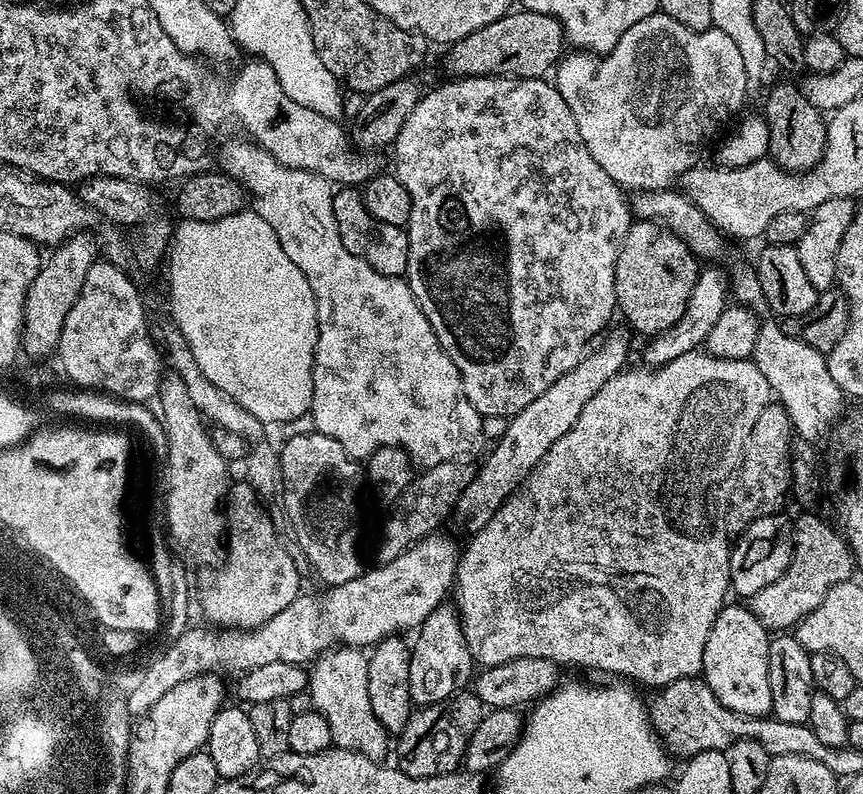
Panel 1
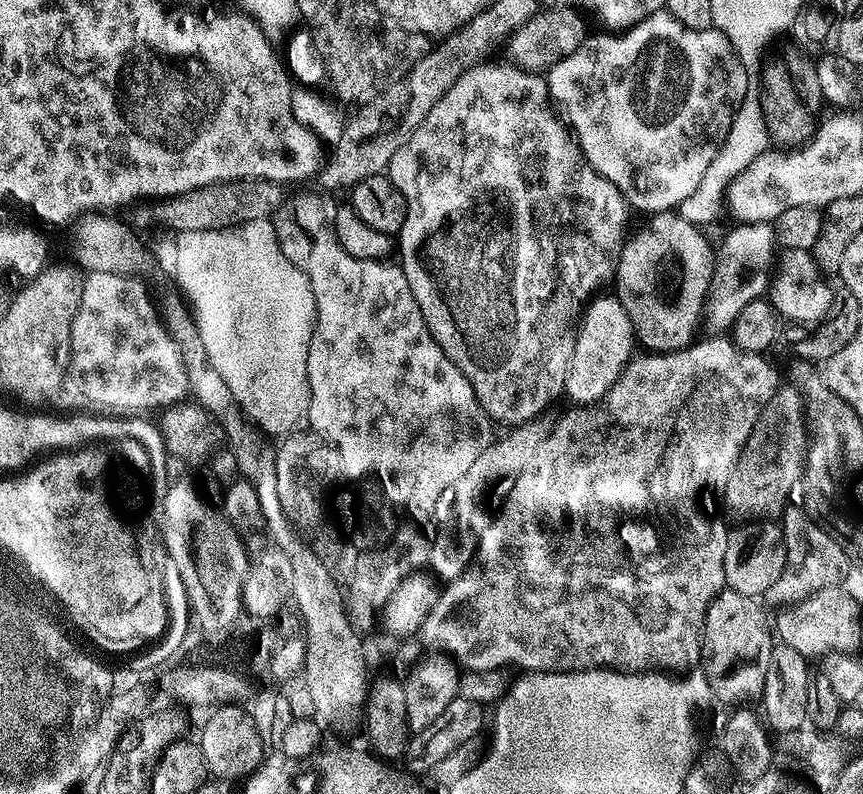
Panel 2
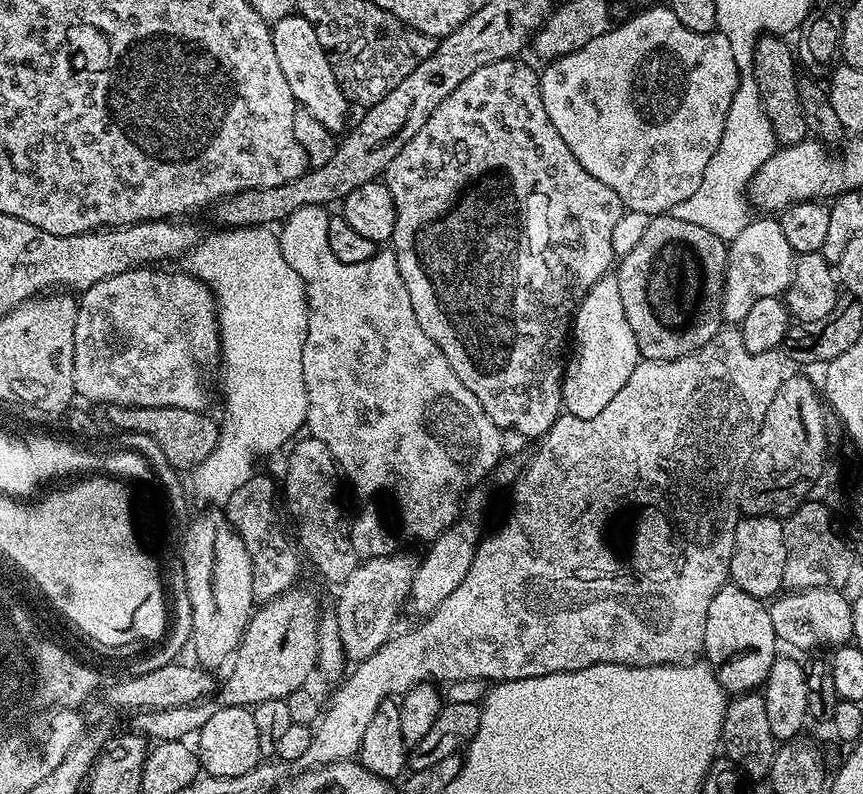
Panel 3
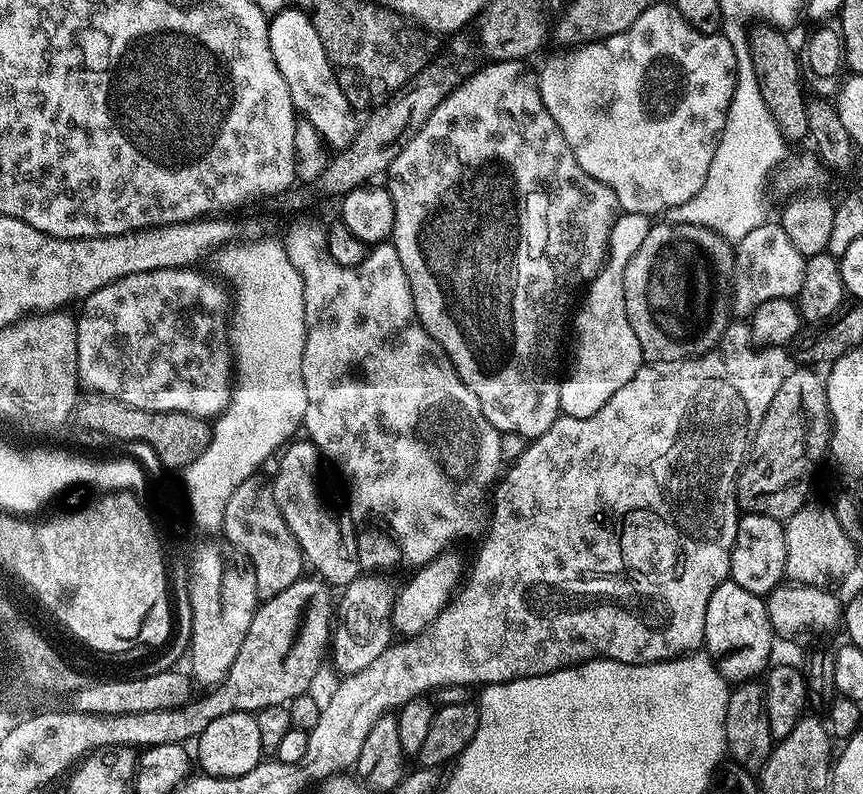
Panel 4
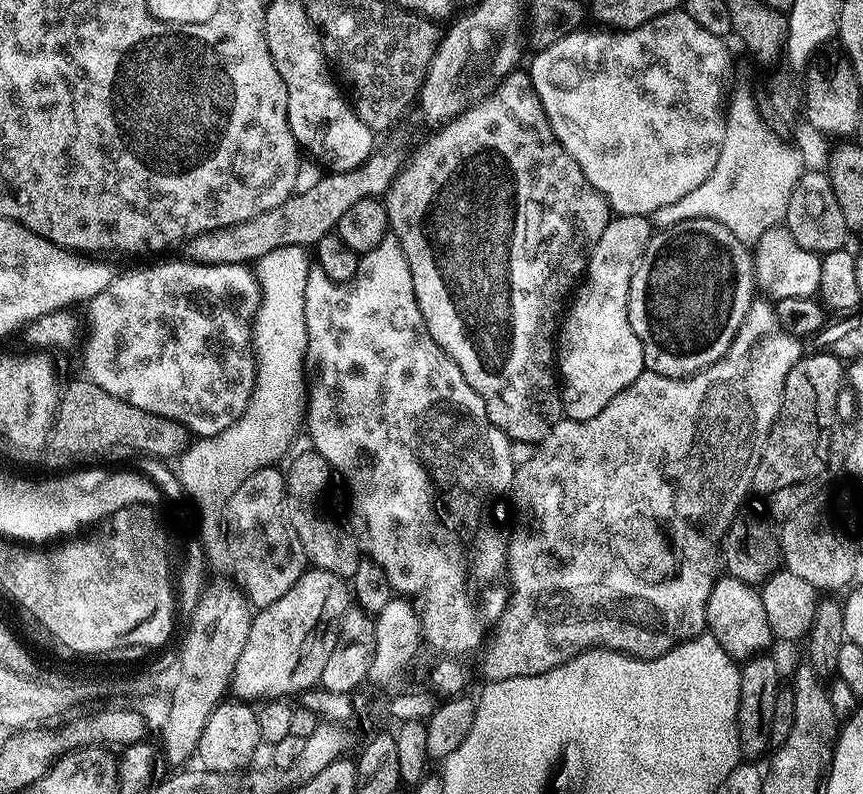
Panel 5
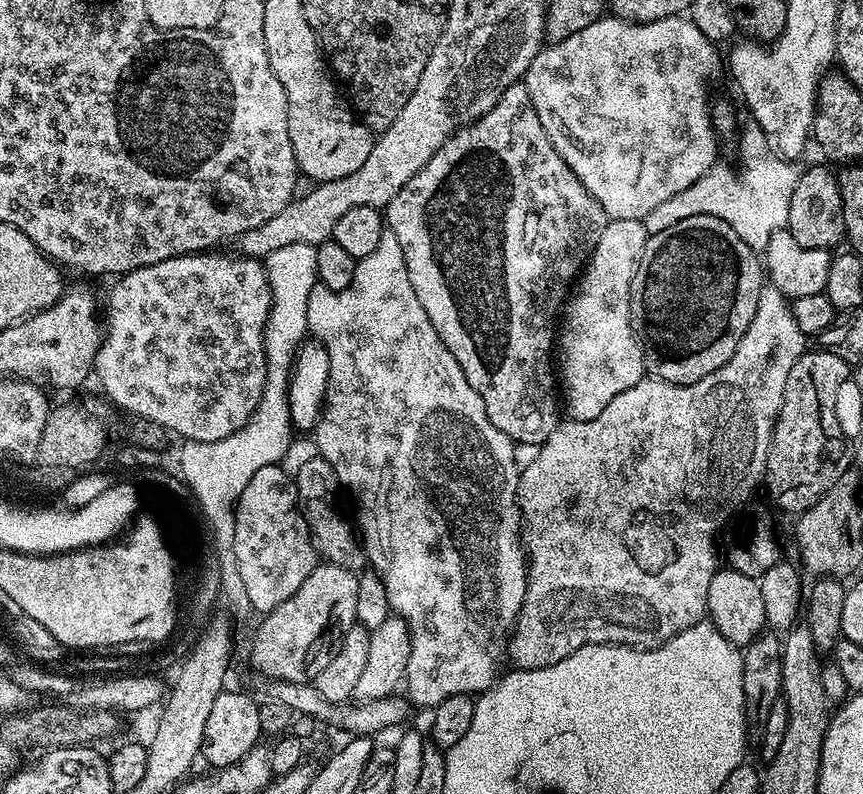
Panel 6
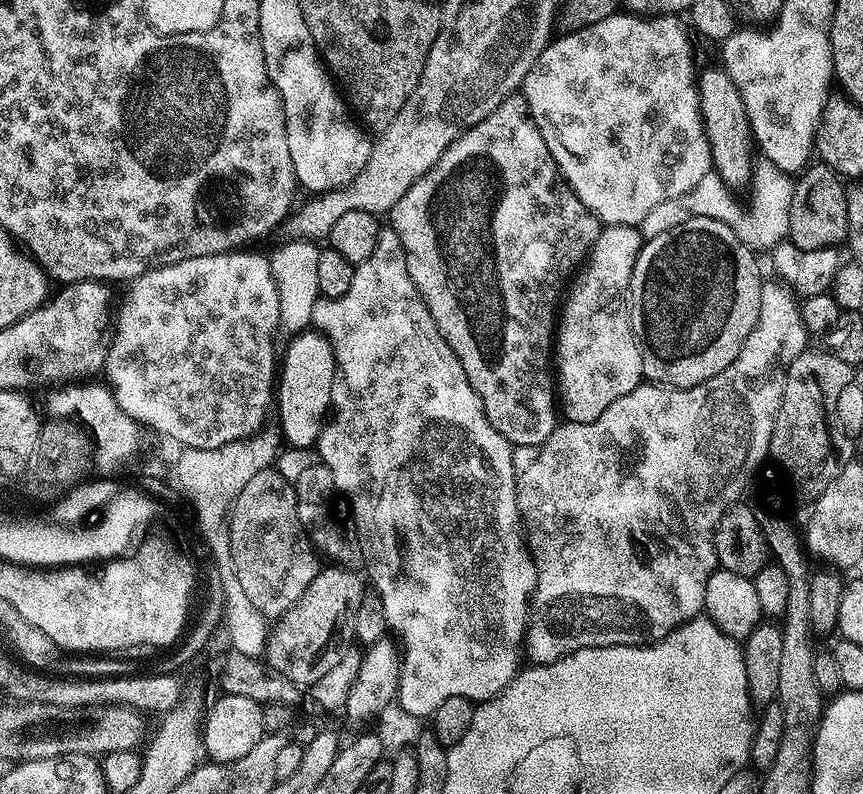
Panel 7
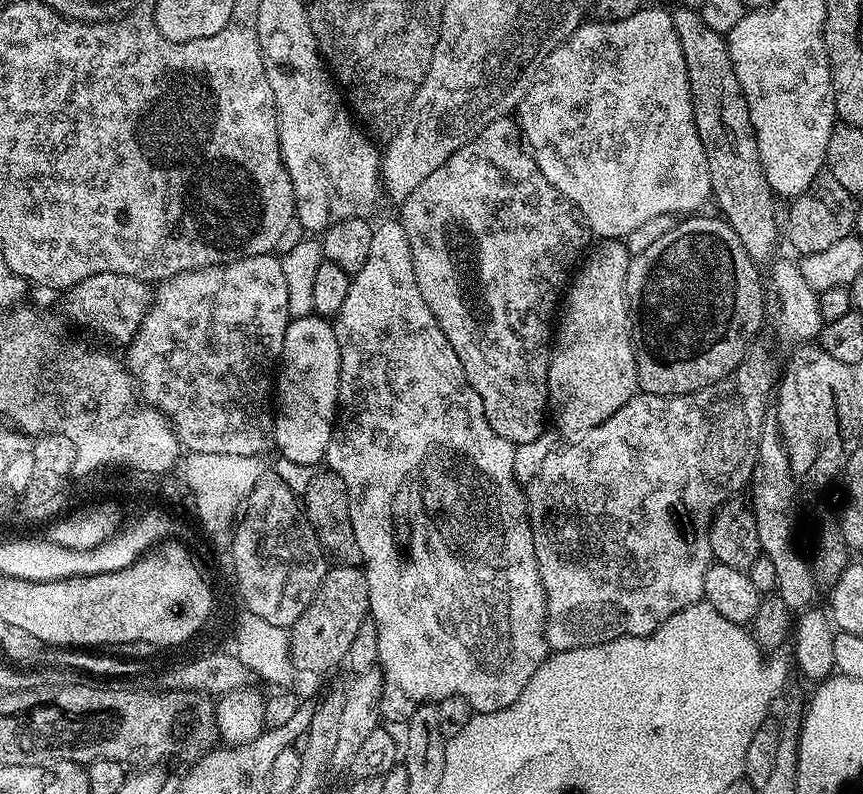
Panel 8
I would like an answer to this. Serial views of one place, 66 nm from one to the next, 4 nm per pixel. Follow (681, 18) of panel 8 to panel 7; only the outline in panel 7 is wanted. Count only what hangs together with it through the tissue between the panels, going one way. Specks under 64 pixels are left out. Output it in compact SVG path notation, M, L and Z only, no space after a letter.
M723 66L701 67L696 89L700 99L700 117L704 123L704 133L712 155L713 169L728 189L738 190L746 187L747 184L749 187L754 180L754 159L752 160L754 137L746 102L742 102L742 94L738 90L734 77Z

